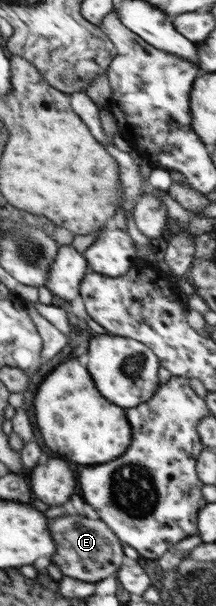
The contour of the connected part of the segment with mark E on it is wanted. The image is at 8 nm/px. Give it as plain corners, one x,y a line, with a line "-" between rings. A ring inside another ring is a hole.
61,515
50,522
50,539
53,541
54,553
49,562
62,573
62,577
76,578
84,582
98,582
106,576
116,574
121,568
123,544
118,541
113,531
100,519
80,515

